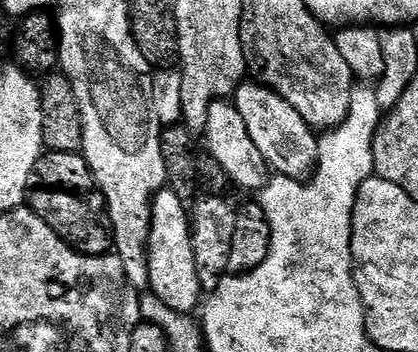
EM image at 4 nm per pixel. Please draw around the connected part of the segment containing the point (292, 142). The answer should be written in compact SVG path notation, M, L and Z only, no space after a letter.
M246 80L234 91L232 105L244 119L248 136L252 136L252 144L260 148L260 156L264 156L267 167L275 175L299 180L309 179L313 175L318 160L318 138L300 112L288 104L288 100L257 80Z

